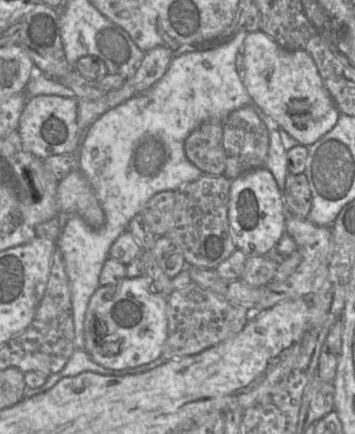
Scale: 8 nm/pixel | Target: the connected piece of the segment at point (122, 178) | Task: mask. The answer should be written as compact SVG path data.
M241 29L231 41L219 47L173 56L164 76L150 89L105 112L87 130L82 130L77 161L105 213L105 223L95 230L80 216L74 215L67 220L55 242L61 250L69 279L75 351L64 368L48 376L42 386L27 388L24 398L44 393L61 379L83 372L125 376L147 372L168 361L160 356L138 367L123 370L104 368L85 349L84 320L89 300L100 286L99 277L103 264L109 257L109 250L116 239L128 230L131 219L141 214L145 204L155 194L177 191L203 175L189 161L184 151L184 141L194 129L209 120L224 122L231 112L244 106L253 106L269 132L269 150L264 168L273 174L283 194L289 171L286 150L279 133L280 126L254 103L236 70L236 56L241 53L247 34L245 29Z

